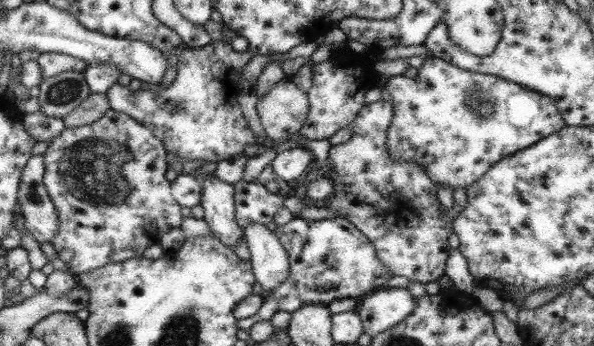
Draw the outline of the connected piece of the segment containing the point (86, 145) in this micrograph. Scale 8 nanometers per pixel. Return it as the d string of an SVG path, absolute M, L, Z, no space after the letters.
M110 108L105 110L105 113L94 122L82 126L64 128L58 136L55 136L48 143L47 149L43 152L43 183L54 208L56 208L58 221L57 233L50 244L53 245L56 251L56 257L67 266L72 276L88 273L110 263L122 262L127 258L138 258L142 256L144 249L151 244L166 245L165 233L170 228L179 228L180 221L183 219L180 213L181 206L176 204L172 198L171 183L164 178L164 173L167 170L166 157L167 152L164 150L162 143L146 126L142 126L139 122L132 120L127 114L116 112Z

